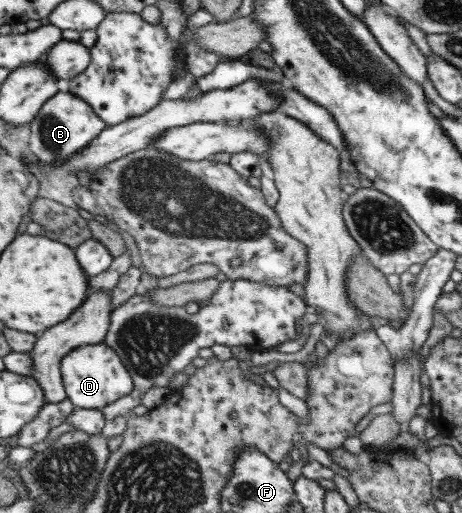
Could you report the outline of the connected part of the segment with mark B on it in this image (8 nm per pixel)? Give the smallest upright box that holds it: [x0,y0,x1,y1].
[29,87,108,165]

